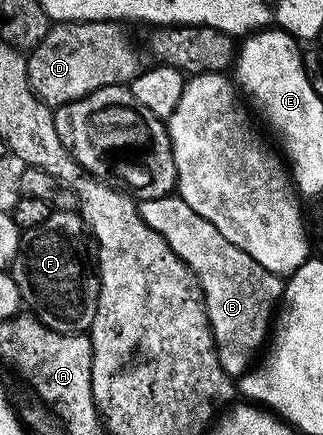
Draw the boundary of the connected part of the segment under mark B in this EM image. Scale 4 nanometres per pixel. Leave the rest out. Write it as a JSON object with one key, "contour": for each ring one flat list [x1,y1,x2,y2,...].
{"contour":[[179,195,141,200,138,208,143,221,166,239,167,245,195,275,203,291,219,365,229,377,242,377,251,368,252,353,261,347,267,333,269,336,276,306,283,298,283,278,250,259,250,255,230,243,208,219,198,215]]}

